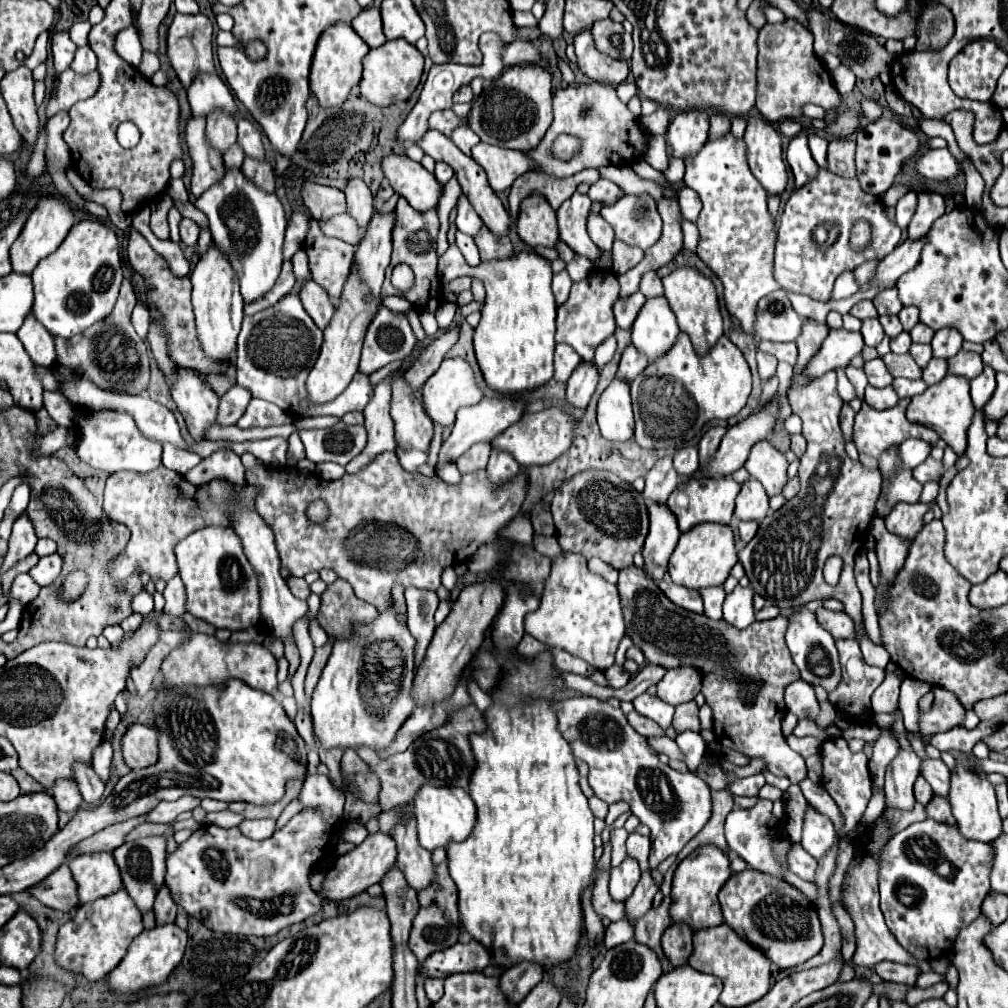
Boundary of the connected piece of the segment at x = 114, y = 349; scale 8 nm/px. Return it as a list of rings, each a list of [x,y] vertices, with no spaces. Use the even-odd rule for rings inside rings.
[[[124,279],[118,301],[114,305],[114,311],[88,327],[84,333],[64,339],[54,337],[56,343],[56,367],[68,367],[68,369],[80,369],[82,375],[92,381],[96,387],[112,391],[112,393],[128,393],[138,395],[148,389],[150,383],[150,359],[148,349],[144,341],[138,337],[138,333],[132,327],[130,315],[136,305],[136,295],[128,279]]]

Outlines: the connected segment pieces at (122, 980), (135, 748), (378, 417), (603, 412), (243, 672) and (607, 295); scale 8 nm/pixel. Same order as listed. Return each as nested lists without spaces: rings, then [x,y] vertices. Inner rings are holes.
[[[176,923],[156,925],[154,929],[144,929],[130,945],[126,957],[120,965],[108,975],[110,987],[118,993],[132,993],[150,985],[164,983],[166,977],[178,967],[186,949],[186,931],[180,929]]]
[[[134,723],[122,735],[122,755],[130,769],[142,769],[158,761],[158,733],[154,727]]]
[[[392,371],[384,381],[380,381],[374,389],[374,397],[370,399],[368,407],[364,409],[364,417],[366,417],[366,431],[368,431],[368,445],[364,447],[364,451],[352,459],[344,469],[346,473],[358,473],[362,471],[368,463],[374,461],[374,457],[378,457],[384,451],[394,451],[396,449],[396,441],[394,441],[394,421],[390,417],[390,381],[394,375],[402,373]]]
[[[612,381],[598,401],[598,425],[608,441],[630,441],[634,437],[634,415],[630,403],[630,385]]]
[[[192,633],[192,637],[174,649],[162,663],[162,685],[164,687],[184,687],[184,685],[216,685],[222,687],[228,679],[240,679],[252,689],[276,695],[276,659],[260,643],[222,643],[216,637]]]
[[[594,267],[586,279],[572,285],[570,297],[566,303],[558,305],[556,315],[556,343],[566,343],[576,349],[576,353],[582,357],[582,361],[592,361],[596,347],[614,333],[614,313],[612,305],[618,299],[618,279],[614,271],[606,271],[600,267]]]

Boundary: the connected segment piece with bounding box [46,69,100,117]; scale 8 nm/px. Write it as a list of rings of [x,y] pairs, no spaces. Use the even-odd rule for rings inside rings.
[[[66,69],[64,73],[60,73],[58,91],[56,91],[54,99],[48,101],[46,115],[52,117],[58,111],[68,111],[76,101],[92,97],[96,93],[98,85],[100,85],[100,77],[96,71],[90,75],[78,77],[76,73],[70,73],[70,69]]]

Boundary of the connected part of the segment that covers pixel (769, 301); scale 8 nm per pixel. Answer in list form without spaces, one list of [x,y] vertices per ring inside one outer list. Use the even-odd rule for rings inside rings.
[[[784,291],[768,293],[758,303],[756,333],[764,341],[796,341],[802,329],[802,317],[792,309]]]

